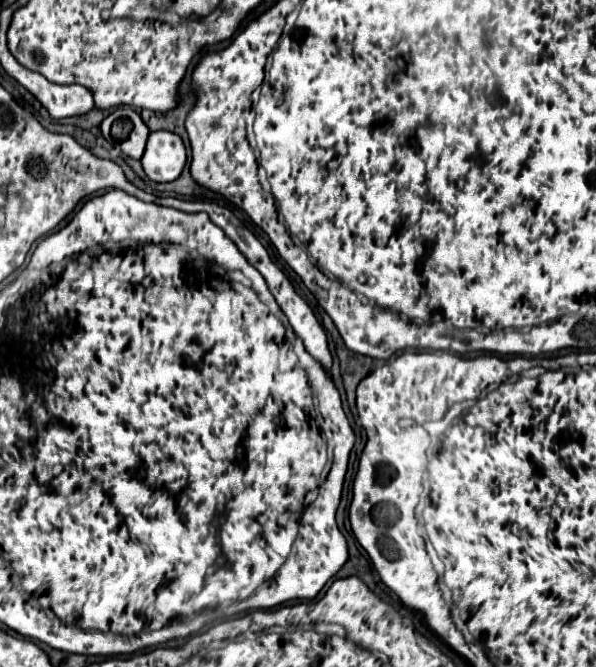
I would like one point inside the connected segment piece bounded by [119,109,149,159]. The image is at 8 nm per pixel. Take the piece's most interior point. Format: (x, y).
(133, 145)

